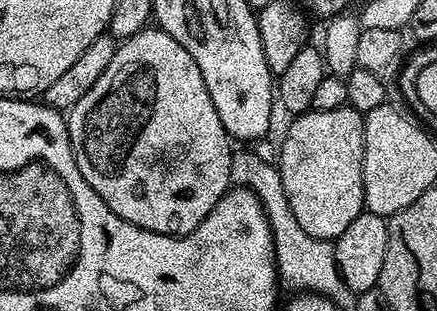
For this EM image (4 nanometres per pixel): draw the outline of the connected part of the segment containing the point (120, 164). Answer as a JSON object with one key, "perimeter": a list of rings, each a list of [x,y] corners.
{"perimeter":[[[147,26],[145,31],[115,46],[108,69],[100,73],[100,81],[70,108],[66,128],[84,181],[100,193],[112,213],[145,231],[157,235],[192,233],[216,209],[216,201],[231,190],[232,140],[220,125],[220,113],[216,113],[216,105],[208,97],[208,85],[204,85],[192,53],[157,26]]]}

